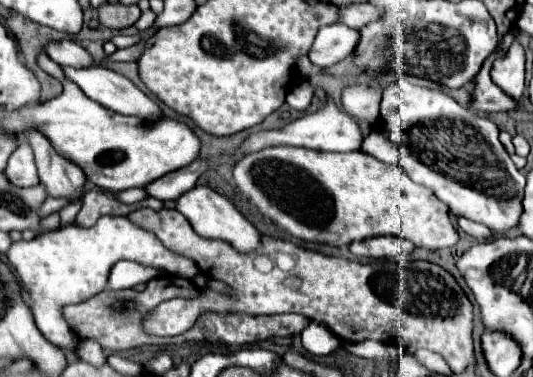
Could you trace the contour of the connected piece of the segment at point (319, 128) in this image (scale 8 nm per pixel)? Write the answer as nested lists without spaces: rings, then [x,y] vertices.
[[[328,102],[322,110],[302,116],[290,124],[286,124],[284,128],[278,130],[260,130],[250,134],[242,144],[240,144],[240,154],[252,154],[258,150],[264,150],[268,146],[280,146],[280,144],[288,144],[288,146],[304,146],[304,148],[312,148],[312,150],[322,150],[322,152],[352,152],[352,150],[360,150],[362,146],[362,132],[358,122],[348,116],[346,112],[338,110],[332,102]]]

